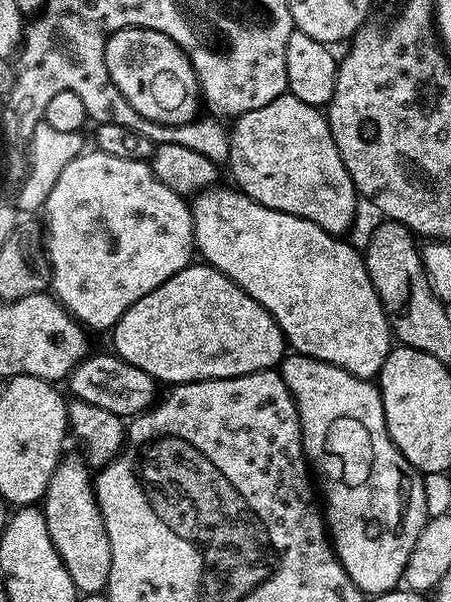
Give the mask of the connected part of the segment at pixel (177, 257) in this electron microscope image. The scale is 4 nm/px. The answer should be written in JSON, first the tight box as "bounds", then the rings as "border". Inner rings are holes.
{"bounds":[43,148,195,331],"border":[[[98,148],[78,155],[55,180],[43,207],[44,214],[43,237],[45,255],[49,257],[52,297],[90,331],[112,331],[135,300],[143,300],[147,292],[155,292],[159,284],[171,280],[175,272],[190,265],[195,258],[190,203],[167,188],[145,160],[111,156]]]}

